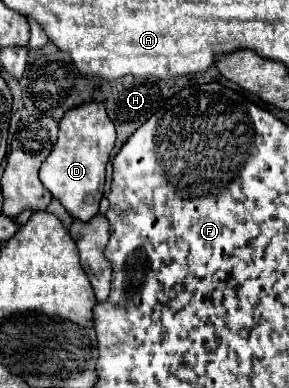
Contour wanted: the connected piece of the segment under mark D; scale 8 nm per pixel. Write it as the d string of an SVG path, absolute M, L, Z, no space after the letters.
M97 101L81 103L69 109L59 121L59 137L53 151L43 161L39 179L55 199L79 221L89 221L99 211L99 199L105 187L105 165L115 145L115 127L105 105Z

